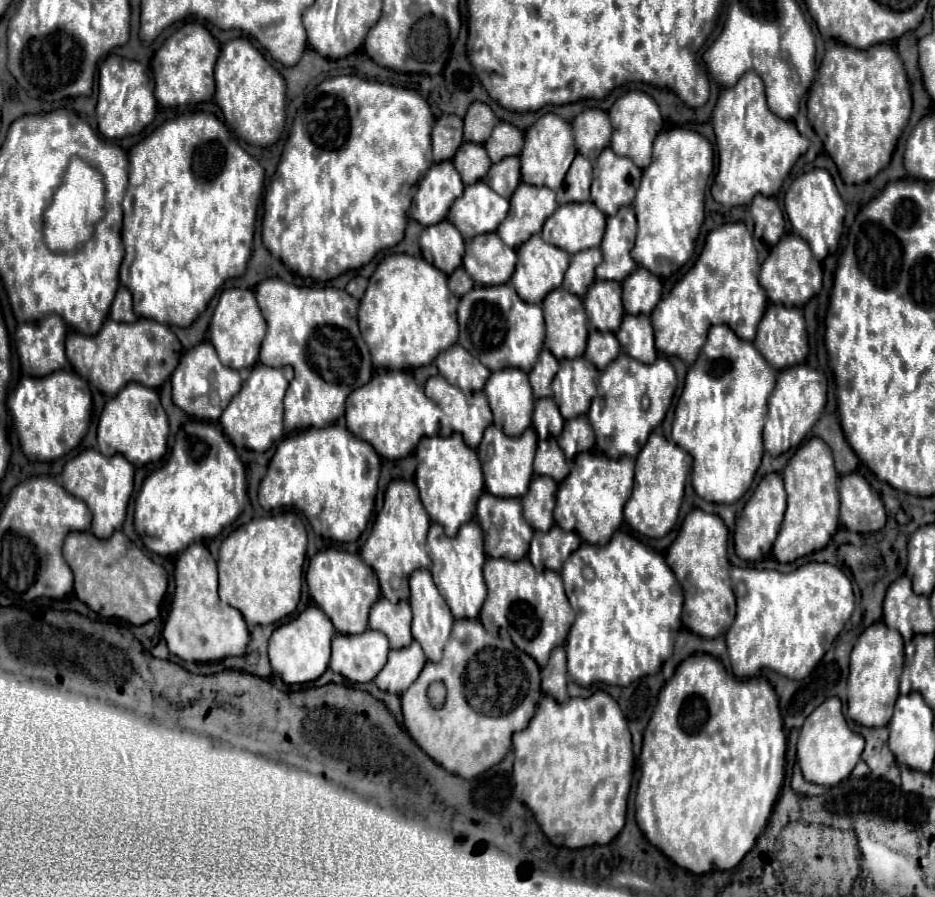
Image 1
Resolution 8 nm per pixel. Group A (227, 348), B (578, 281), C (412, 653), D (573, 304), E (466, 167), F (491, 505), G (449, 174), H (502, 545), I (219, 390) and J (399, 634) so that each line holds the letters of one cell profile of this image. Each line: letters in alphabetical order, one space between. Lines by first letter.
A
B
C
D
E
F H
G
I
J

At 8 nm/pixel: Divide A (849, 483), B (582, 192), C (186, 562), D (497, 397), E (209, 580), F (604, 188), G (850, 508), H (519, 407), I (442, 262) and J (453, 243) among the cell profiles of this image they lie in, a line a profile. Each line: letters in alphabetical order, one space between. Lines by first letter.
A G
B
C E
D H
F
I J

